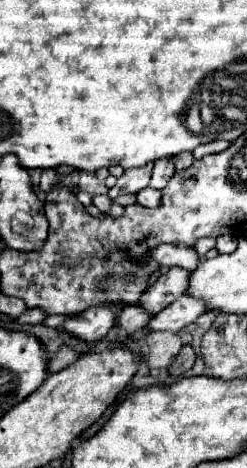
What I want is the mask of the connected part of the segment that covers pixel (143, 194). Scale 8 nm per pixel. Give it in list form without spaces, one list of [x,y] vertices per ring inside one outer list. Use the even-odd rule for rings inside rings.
[[[145,187],[137,193],[137,203],[143,207],[157,207],[157,205],[161,205],[161,191],[157,191],[153,187]]]

